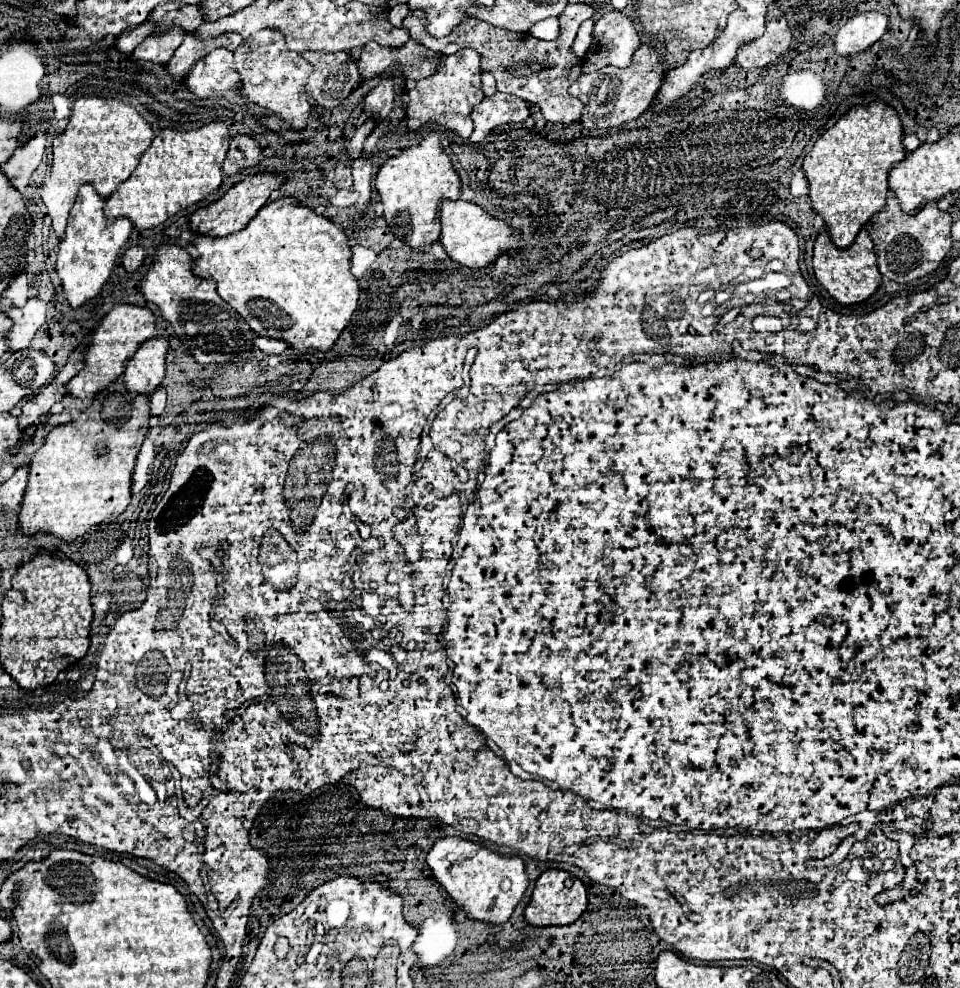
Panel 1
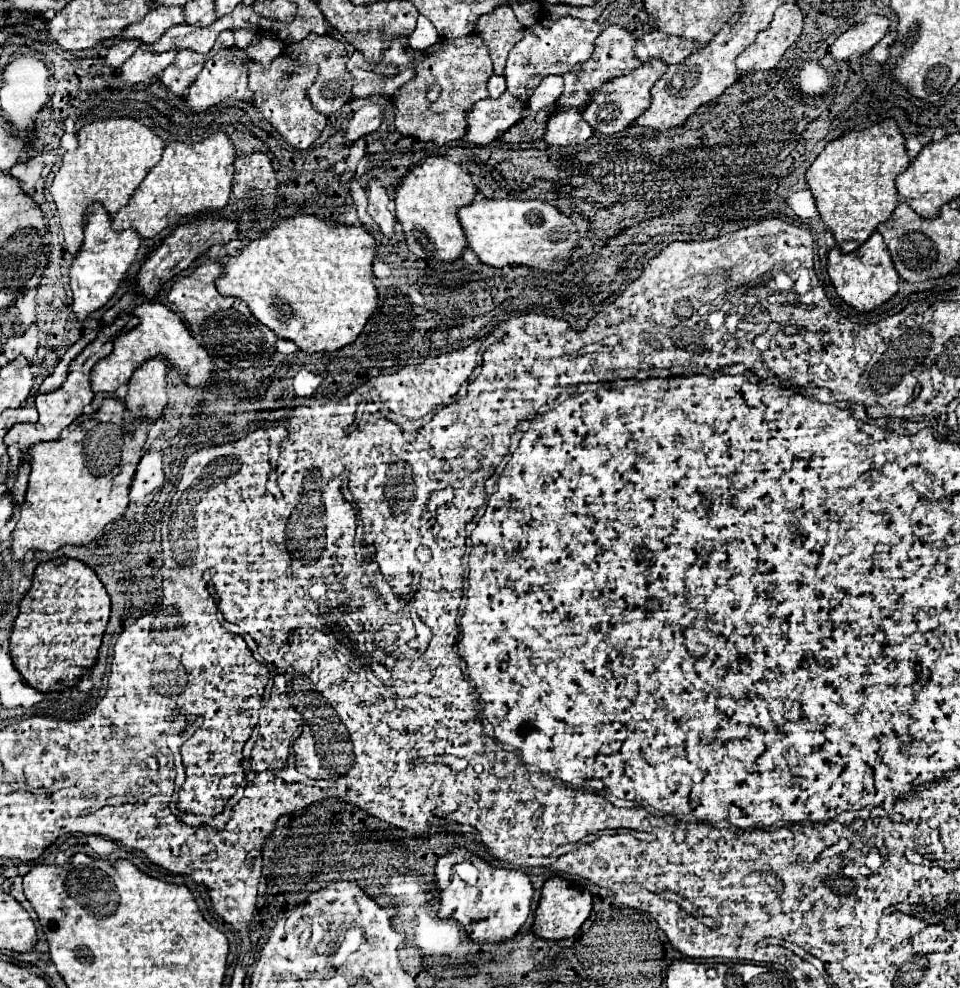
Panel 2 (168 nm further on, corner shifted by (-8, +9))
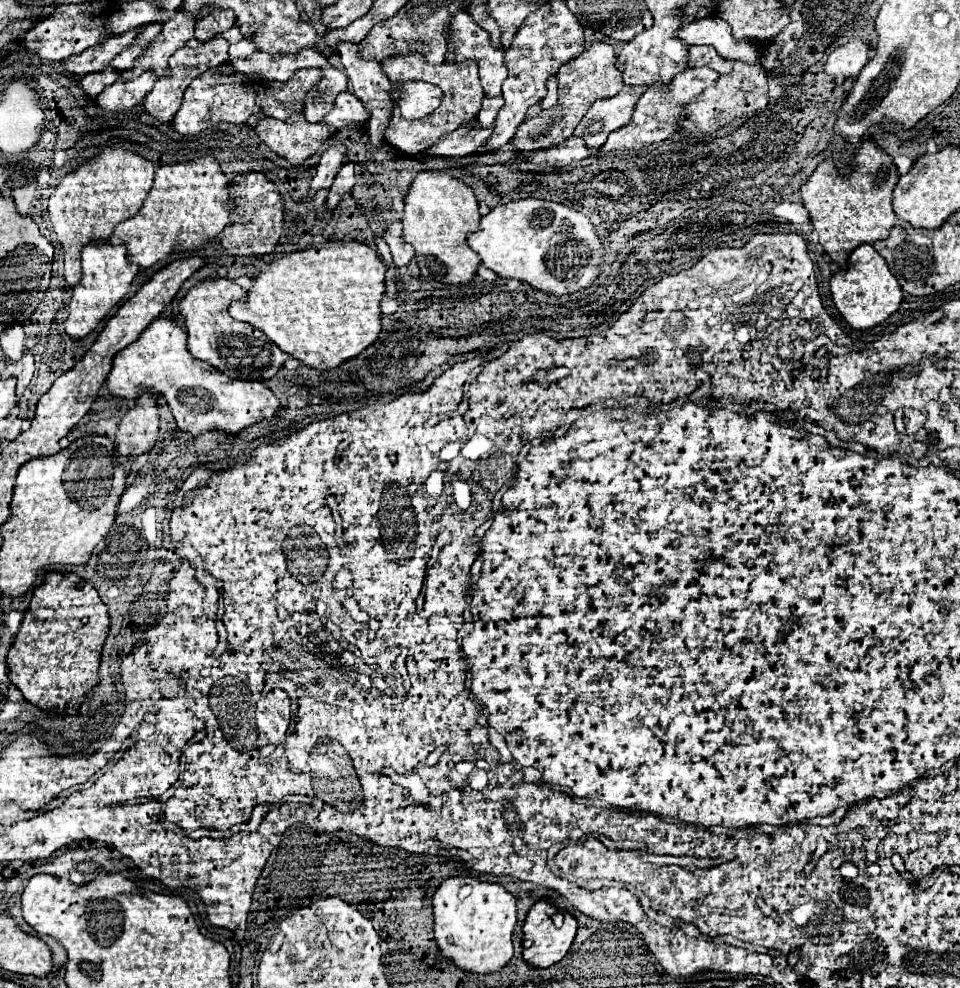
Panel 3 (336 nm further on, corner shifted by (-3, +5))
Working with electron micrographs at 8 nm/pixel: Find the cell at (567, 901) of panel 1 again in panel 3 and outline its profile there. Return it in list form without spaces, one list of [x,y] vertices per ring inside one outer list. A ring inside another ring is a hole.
[[[541,899],[531,907],[531,911],[525,917],[525,925],[523,925],[523,959],[531,967],[547,969],[547,967],[559,963],[567,955],[567,951],[569,951],[569,947],[571,947],[571,943],[575,939],[575,933],[577,933],[575,917],[569,915],[569,913],[563,913],[563,921],[555,923],[553,919],[555,919],[557,913],[559,911],[547,899]]]

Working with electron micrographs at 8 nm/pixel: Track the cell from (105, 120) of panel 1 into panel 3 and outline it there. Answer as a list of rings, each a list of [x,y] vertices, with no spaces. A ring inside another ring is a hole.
[[[105,147],[85,167],[63,177],[61,185],[55,187],[49,197],[49,219],[65,251],[65,281],[75,287],[81,281],[79,255],[91,241],[109,241],[113,227],[125,219],[131,219],[141,209],[149,187],[153,187],[155,167],[151,161],[125,151]]]

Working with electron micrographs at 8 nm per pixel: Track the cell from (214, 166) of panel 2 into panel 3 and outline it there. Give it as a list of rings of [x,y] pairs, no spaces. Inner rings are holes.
[[[207,155],[187,163],[163,165],[155,173],[153,187],[141,211],[115,227],[109,243],[125,245],[127,259],[143,269],[153,267],[175,251],[197,251],[211,243],[231,223],[229,217],[229,181],[221,173],[215,157]]]

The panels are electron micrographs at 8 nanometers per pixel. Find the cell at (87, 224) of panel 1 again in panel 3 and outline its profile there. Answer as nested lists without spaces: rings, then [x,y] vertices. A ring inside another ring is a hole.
[[[89,243],[81,253],[83,279],[77,287],[73,287],[73,299],[69,305],[69,317],[65,321],[65,333],[71,339],[87,337],[99,321],[129,293],[129,287],[139,271],[137,265],[131,265],[125,255],[125,245],[109,245],[109,243]]]

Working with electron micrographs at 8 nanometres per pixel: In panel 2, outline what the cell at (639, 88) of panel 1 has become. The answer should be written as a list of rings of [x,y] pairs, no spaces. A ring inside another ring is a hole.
[[[650,59],[636,71],[630,71],[630,75],[620,75],[618,79],[610,79],[610,83],[602,85],[602,91],[594,91],[594,95],[590,97],[590,103],[584,111],[584,119],[590,123],[594,131],[604,135],[618,133],[624,127],[632,125],[634,119],[638,119],[638,115],[642,115],[642,111],[646,111],[646,107],[650,105],[650,89],[666,73],[666,69],[668,65],[664,61]]]

